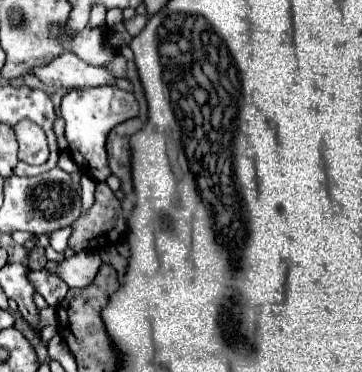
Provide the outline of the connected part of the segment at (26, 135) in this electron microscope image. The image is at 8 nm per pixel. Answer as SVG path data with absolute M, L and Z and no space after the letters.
M20 121L16 127L16 137L19 143L19 160L40 165L48 159L46 135L38 125L32 125L32 121Z

